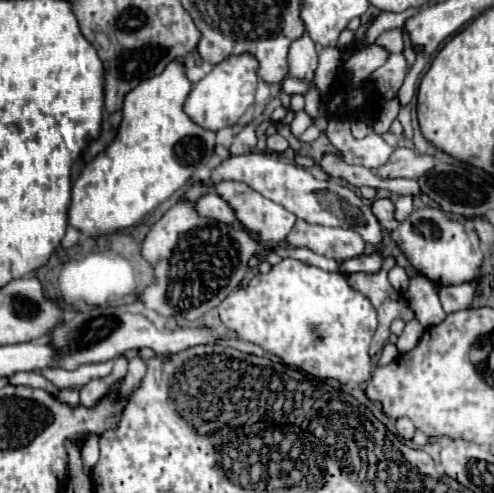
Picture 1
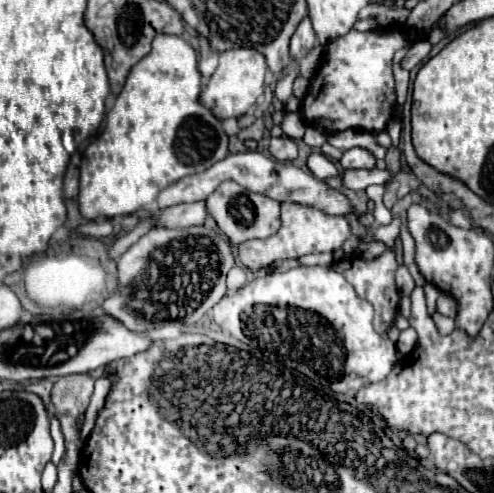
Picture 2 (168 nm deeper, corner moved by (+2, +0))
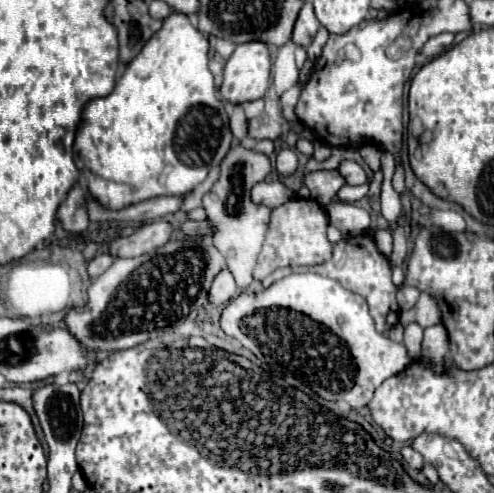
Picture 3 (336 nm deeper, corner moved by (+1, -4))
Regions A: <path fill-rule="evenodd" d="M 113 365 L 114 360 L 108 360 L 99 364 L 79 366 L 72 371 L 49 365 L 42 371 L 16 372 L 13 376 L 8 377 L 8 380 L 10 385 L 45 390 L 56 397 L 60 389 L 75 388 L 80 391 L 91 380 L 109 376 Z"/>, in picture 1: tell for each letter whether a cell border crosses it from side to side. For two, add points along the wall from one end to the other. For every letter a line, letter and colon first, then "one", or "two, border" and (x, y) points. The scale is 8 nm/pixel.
A: two, border (40, 371), (46, 379), (59, 389)

